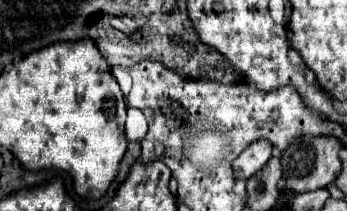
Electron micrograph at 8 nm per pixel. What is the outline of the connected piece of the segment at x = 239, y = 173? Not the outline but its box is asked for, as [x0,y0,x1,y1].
[233,139,273,179]

